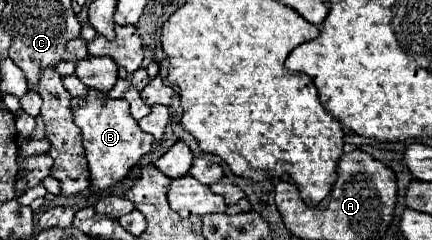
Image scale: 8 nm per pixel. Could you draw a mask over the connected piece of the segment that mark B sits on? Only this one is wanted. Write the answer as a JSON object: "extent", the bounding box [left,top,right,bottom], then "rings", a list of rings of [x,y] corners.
{"extent":[71,91,153,191],"rings":[[[91,91],[87,99],[71,99],[73,117],[83,133],[85,157],[89,163],[89,185],[93,191],[105,191],[127,177],[131,167],[151,151],[153,135],[141,131],[131,117],[129,103],[125,99],[111,99],[107,93]]]}

